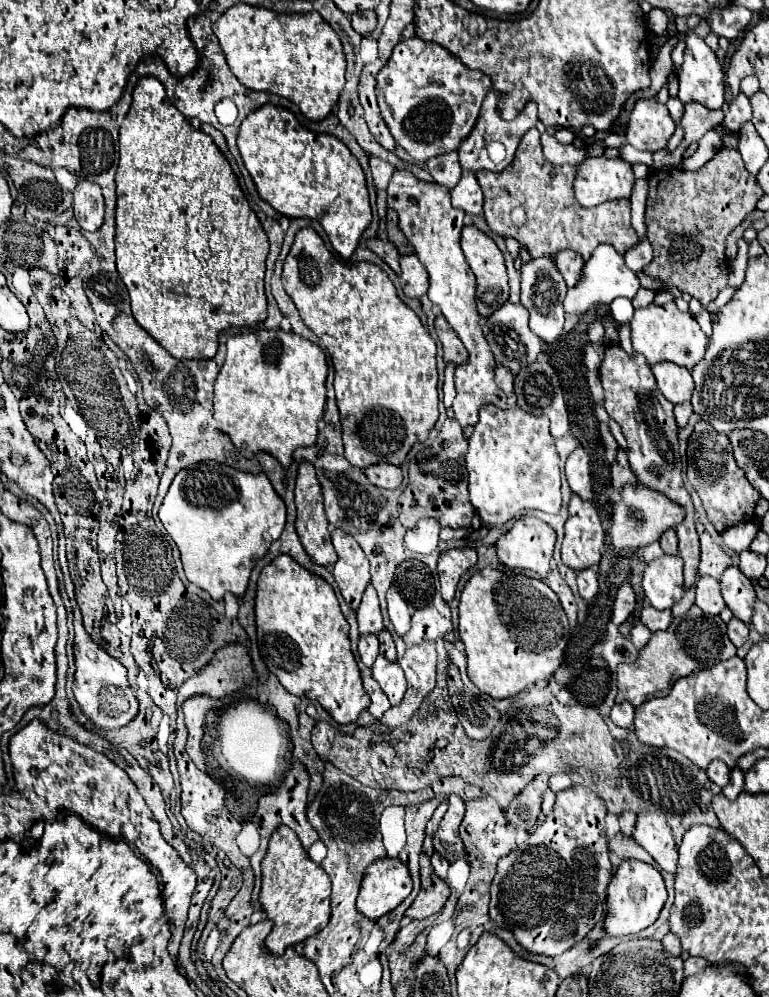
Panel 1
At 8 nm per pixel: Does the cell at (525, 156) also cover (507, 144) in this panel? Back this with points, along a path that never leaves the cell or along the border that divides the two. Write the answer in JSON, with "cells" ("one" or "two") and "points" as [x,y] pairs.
{"cells":"two","points":[[476,173],[481,170],[502,172],[514,160],[515,152],[524,133],[536,127]]}

